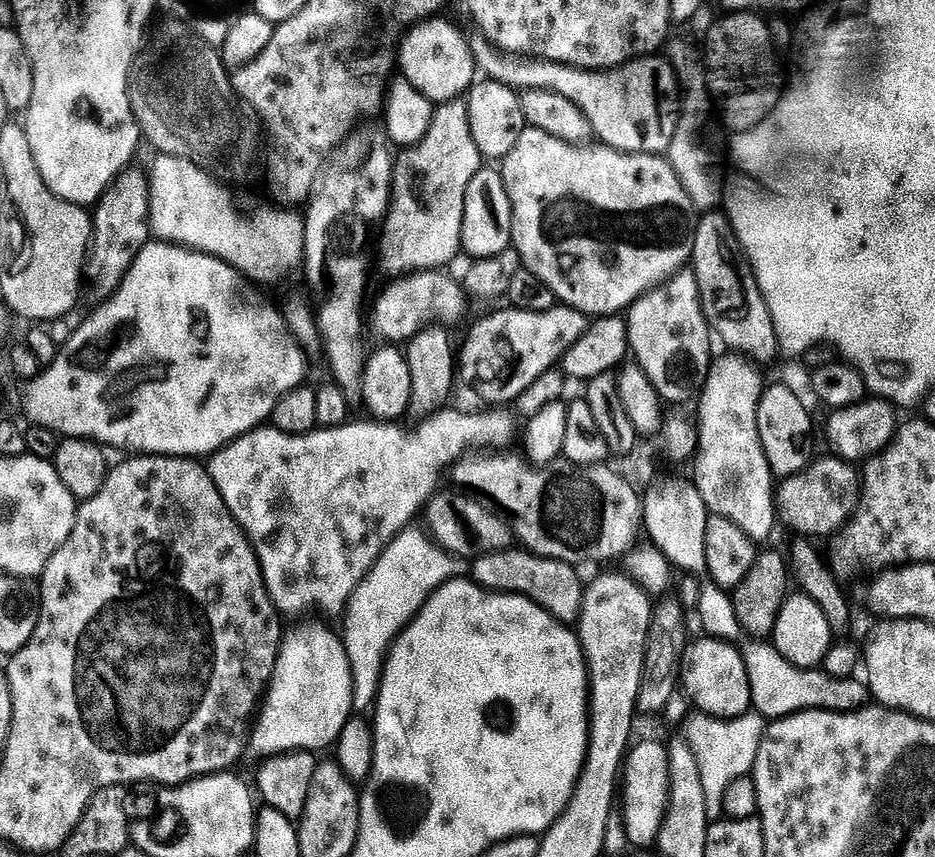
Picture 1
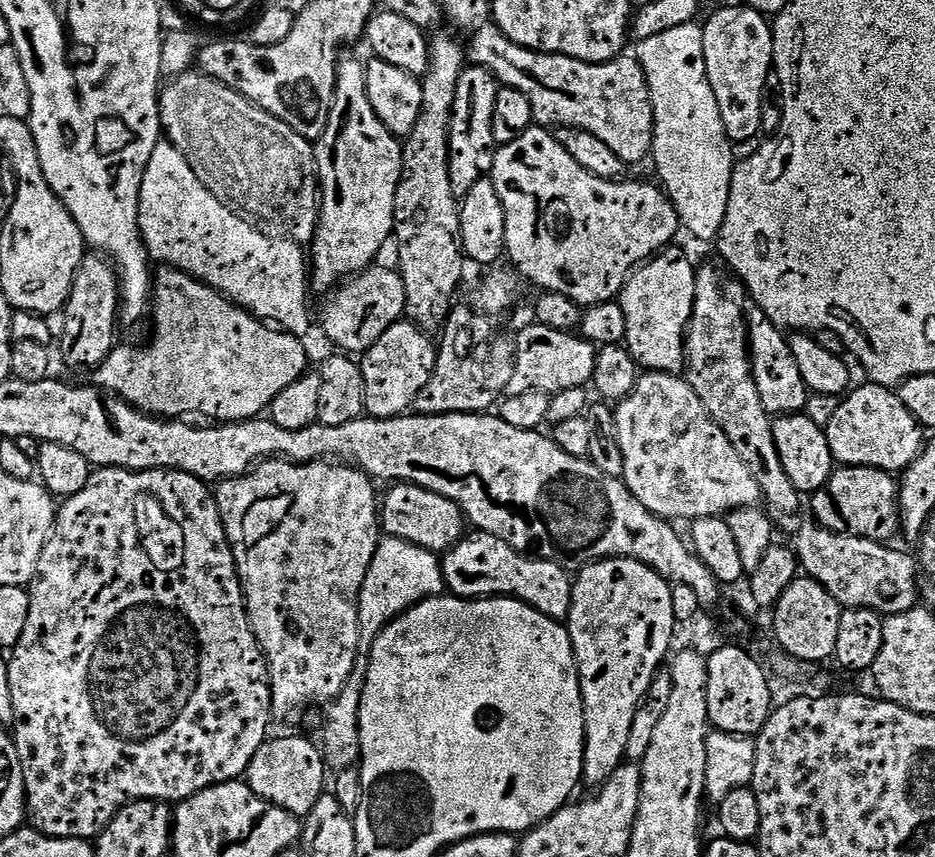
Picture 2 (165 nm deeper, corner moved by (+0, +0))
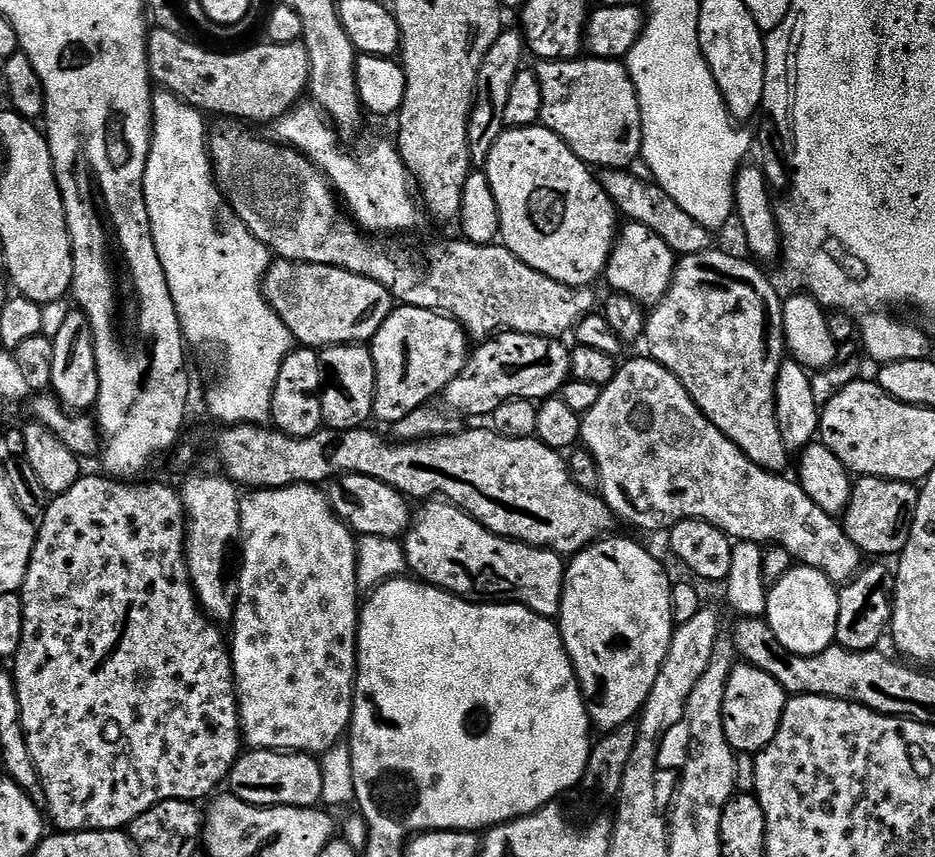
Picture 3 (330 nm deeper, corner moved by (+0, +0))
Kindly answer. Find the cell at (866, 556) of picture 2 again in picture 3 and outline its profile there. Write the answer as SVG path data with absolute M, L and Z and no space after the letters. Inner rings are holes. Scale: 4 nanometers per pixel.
M651 358L628 360L625 364L623 361L617 367L616 377L601 387L598 402L594 402L592 409L583 413L580 422L580 440L583 447L592 453L592 459L596 461L596 469L600 472L599 495L604 497L613 514L619 519L621 516L622 519L629 520L636 528L656 532L659 528L671 529L672 525L677 524L679 520L705 520L706 523L713 524L718 530L725 532L733 541L761 546L773 544L790 550L793 561L799 562L805 568L816 568L819 572L824 572L829 580L837 586L847 584L862 567L861 550L858 546L854 546L854 542L850 542L850 538L844 533L841 521L837 517L826 514L826 510L818 507L802 491L795 479L783 480L785 478L783 475L768 472L765 468L760 468L754 462L750 462L750 458L746 458L746 454L742 454L742 450L738 450L738 446L734 446L734 442L730 442L730 438L726 438L726 434L722 434L722 430L718 430L718 426L710 423L702 414L702 410L698 410L698 406L690 398L690 394L684 389L680 379L674 374L670 374L670 370L662 367L657 360Z

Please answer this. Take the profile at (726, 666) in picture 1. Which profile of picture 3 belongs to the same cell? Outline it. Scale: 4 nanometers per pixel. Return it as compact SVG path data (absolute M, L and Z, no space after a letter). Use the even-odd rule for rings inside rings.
M737 663L726 682L724 699L724 729L730 747L740 754L755 754L764 749L778 730L785 703L784 688L770 678L770 674L758 670L753 664Z

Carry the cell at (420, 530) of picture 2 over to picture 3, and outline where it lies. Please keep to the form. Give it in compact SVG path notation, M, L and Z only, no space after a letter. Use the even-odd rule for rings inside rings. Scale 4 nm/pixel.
M344 474L327 485L326 495L333 512L361 537L385 536L395 540L407 533L414 519L409 497L378 478Z

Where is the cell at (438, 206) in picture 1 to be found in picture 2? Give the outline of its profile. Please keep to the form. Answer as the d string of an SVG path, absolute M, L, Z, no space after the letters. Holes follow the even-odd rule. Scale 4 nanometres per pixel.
M465 67L458 78L458 90L452 103L452 128L448 132L448 169L452 179L452 188L457 197L462 198L474 186L474 182L485 179L492 171L497 147L492 129L494 118L494 98L498 98L501 85L496 77L485 68Z

